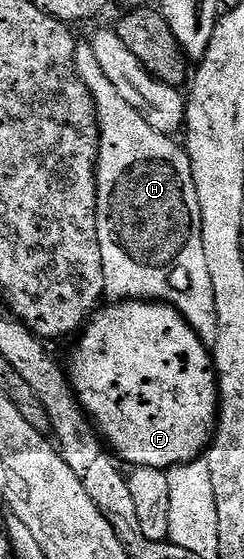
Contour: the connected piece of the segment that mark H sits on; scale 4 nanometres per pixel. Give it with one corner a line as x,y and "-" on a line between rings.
78,43
75,62
77,63
79,78
87,86
87,90
97,107
97,130
99,133
99,143
97,145
97,237
99,238
99,250
103,258
105,296
113,302
147,300
170,304
200,334
202,340
212,342
217,338
217,310
213,304
211,270
207,270
207,254
203,254
202,214
199,210
198,192
195,190
189,153
185,151
178,141
176,144
176,139
172,135
156,132
137,111
131,106
127,106
127,102
123,102
123,97
119,94
119,90
115,90
115,86
111,86
111,78
107,78
107,74
103,74
103,66
99,66
99,58
95,58
95,50
92,43

